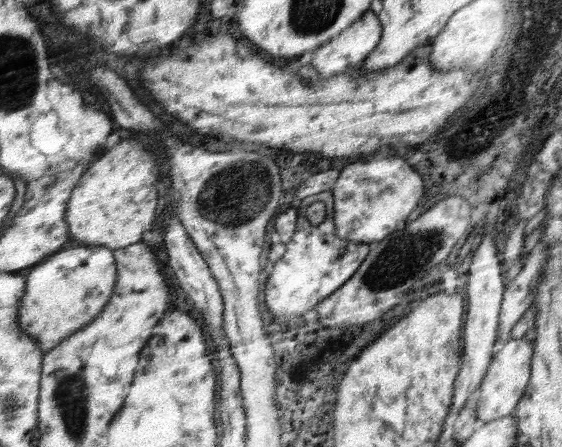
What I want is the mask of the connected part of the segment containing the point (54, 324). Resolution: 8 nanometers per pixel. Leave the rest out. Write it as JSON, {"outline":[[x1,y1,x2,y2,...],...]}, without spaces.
{"outline":[[106,246,62,249,48,260,25,271,29,279,22,297,20,326,30,337,40,341,42,351,48,353,61,341,101,316,117,286,117,264,113,251]]}

